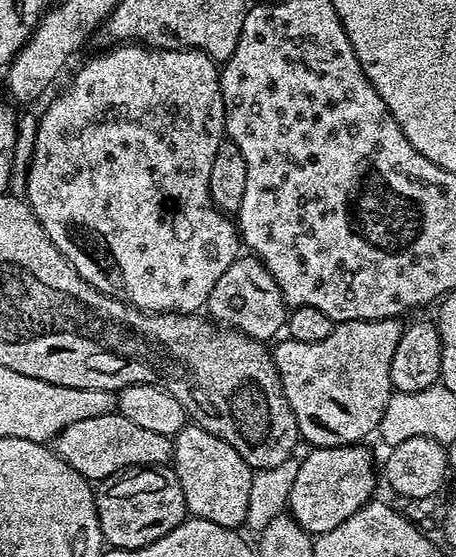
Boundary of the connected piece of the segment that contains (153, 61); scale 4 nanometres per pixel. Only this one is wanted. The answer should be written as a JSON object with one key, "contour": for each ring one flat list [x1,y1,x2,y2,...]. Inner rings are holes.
{"contour":[[120,42,109,52,104,52,101,56,92,56,76,73,72,76,72,81,45,106,44,112,39,113,38,132,35,135,33,157,30,158,28,164,27,180,24,183,24,192,28,205,31,206,33,214,38,218,38,222,42,226,42,230,46,230,46,234,50,238,50,242,54,242,54,246,58,246,58,250,68,261,70,266,74,266,74,270,78,270,78,274,82,279,98,289,102,294,107,296,115,296,117,300,125,300,127,304,133,304,134,307,140,308,143,312,186,312,196,314,207,305,210,298,210,290,214,290,214,282,218,282,218,278,222,278,222,274,226,270,226,266,230,266,235,262,237,256,242,252,242,241,231,215,219,212,213,205,210,198,210,172,209,166,212,165,212,152,204,149,204,124,200,120,208,120,212,116,212,96,214,100,214,90,220,86,220,68,217,61,211,60,204,52,199,52,196,48,149,48,143,44,135,42]]}

